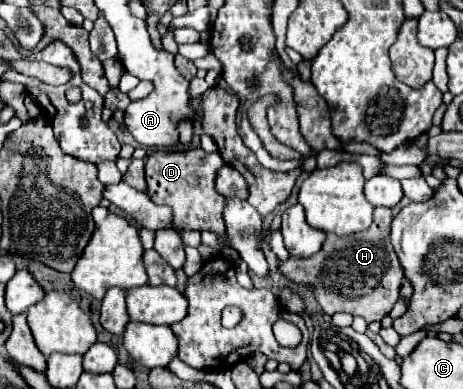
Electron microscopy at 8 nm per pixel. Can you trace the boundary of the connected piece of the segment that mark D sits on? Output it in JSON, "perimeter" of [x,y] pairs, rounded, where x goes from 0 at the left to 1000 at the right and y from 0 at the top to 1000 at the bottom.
{"perimeter":[[[410,380],[393,391],[337,386],[315,406],[315,473],[324,483],[324,514],[346,530],[371,535],[376,591],[458,591],[484,596],[479,540],[488,535],[484,504],[467,494],[467,447],[484,427],[479,401],[467,391],[441,391],[436,380]]]}

